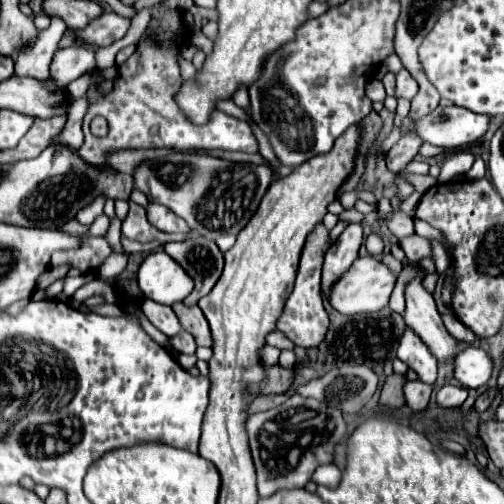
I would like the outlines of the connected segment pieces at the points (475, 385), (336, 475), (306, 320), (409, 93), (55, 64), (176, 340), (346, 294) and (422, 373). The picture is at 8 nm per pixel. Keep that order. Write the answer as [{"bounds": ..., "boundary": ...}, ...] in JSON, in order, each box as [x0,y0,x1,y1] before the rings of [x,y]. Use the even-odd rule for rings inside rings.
[{"bounds":[454,347,492,389],"boundary":[[[466,347],[460,351],[454,363],[454,377],[464,385],[472,389],[480,389],[488,383],[492,375],[492,357],[480,349],[480,347]]]},{"bounds":[312,463,340,487],"boundary":[[[332,463],[328,465],[320,465],[312,475],[312,481],[318,485],[328,485],[328,487],[336,487],[336,483],[340,483],[340,469]]]},{"bounds":[278,223,332,347],"boundary":[[[318,223],[316,229],[306,239],[306,245],[304,245],[302,255],[300,255],[300,265],[298,265],[294,289],[286,301],[284,313],[278,319],[278,329],[286,337],[290,337],[296,347],[316,347],[328,331],[328,313],[324,311],[322,293],[320,293],[320,271],[322,271],[324,255],[330,247],[332,247],[330,231],[324,227],[324,223]]]},{"bounds":[396,69,418,99],"boundary":[[[400,69],[396,73],[396,97],[404,97],[404,99],[412,99],[416,95],[418,87],[416,81],[408,75],[408,71]]]},{"bounds":[50,47,96,83],"boundary":[[[66,47],[58,49],[50,65],[50,77],[56,83],[72,83],[76,77],[96,69],[96,53],[86,47]]]},{"bounds":[170,331,196,355],"boundary":[[[182,331],[180,335],[176,335],[176,337],[170,339],[170,347],[172,347],[174,351],[178,351],[178,353],[194,355],[194,351],[196,351],[196,341],[192,339],[192,335],[188,335],[186,331]]]},{"bounds":[330,255,396,315],"boundary":[[[372,255],[358,257],[356,263],[348,269],[348,275],[344,275],[344,279],[340,279],[336,287],[332,287],[330,305],[344,315],[374,313],[374,311],[388,307],[388,299],[390,299],[394,285],[396,285],[396,273],[392,273],[382,261],[374,259]]]},{"bounds":[398,329,438,385],"boundary":[[[408,329],[404,331],[400,345],[398,345],[398,359],[404,361],[410,369],[414,369],[418,373],[420,381],[424,381],[428,385],[432,385],[436,381],[438,363],[414,331],[408,331]]]}]

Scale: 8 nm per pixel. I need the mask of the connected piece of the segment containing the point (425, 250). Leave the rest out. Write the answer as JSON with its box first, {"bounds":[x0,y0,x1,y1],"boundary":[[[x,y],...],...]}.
{"bounds":[400,233,432,263],"boundary":[[[416,233],[410,235],[410,237],[400,239],[400,247],[404,249],[408,261],[412,261],[412,263],[418,263],[422,257],[430,257],[432,255],[428,239],[424,239],[424,237],[416,235]]]}

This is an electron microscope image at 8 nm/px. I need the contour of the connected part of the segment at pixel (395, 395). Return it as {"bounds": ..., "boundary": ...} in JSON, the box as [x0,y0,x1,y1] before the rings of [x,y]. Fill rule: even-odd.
{"bounds":[380,375,404,407],"boundary":[[[390,375],[382,387],[382,395],[380,395],[380,403],[386,403],[386,405],[392,405],[392,407],[400,407],[404,405],[404,395],[402,395],[402,385],[404,385],[404,379],[402,375]]]}

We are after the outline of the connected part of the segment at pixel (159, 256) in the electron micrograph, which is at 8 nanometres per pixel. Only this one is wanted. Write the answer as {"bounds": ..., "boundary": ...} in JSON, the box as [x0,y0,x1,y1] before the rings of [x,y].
{"bounds":[136,251,192,305],"boundary":[[[166,251],[150,253],[142,261],[136,273],[136,283],[146,299],[162,305],[182,301],[192,291],[192,279],[170,255],[166,255]]]}

